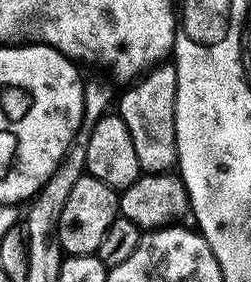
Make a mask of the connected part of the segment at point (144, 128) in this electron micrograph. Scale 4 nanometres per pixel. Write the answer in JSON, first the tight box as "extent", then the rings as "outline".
{"extent":[119,63,177,173],"outline":[[[171,63],[153,66],[140,79],[128,86],[125,94],[120,94],[119,112],[127,131],[131,131],[131,143],[135,143],[135,156],[139,158],[145,173],[168,173],[177,165],[177,132],[175,131],[175,95],[177,94],[177,68]]]}

